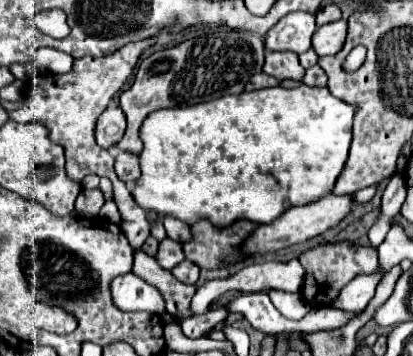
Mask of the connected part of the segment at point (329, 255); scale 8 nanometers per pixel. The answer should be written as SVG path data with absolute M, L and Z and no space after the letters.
M348 240L336 242L336 244L322 244L312 250L306 250L300 254L300 264L306 270L304 284L302 284L302 296L310 306L326 306L332 304L334 298L340 294L340 290L358 274L376 274L378 272L378 252L372 246L356 246Z

